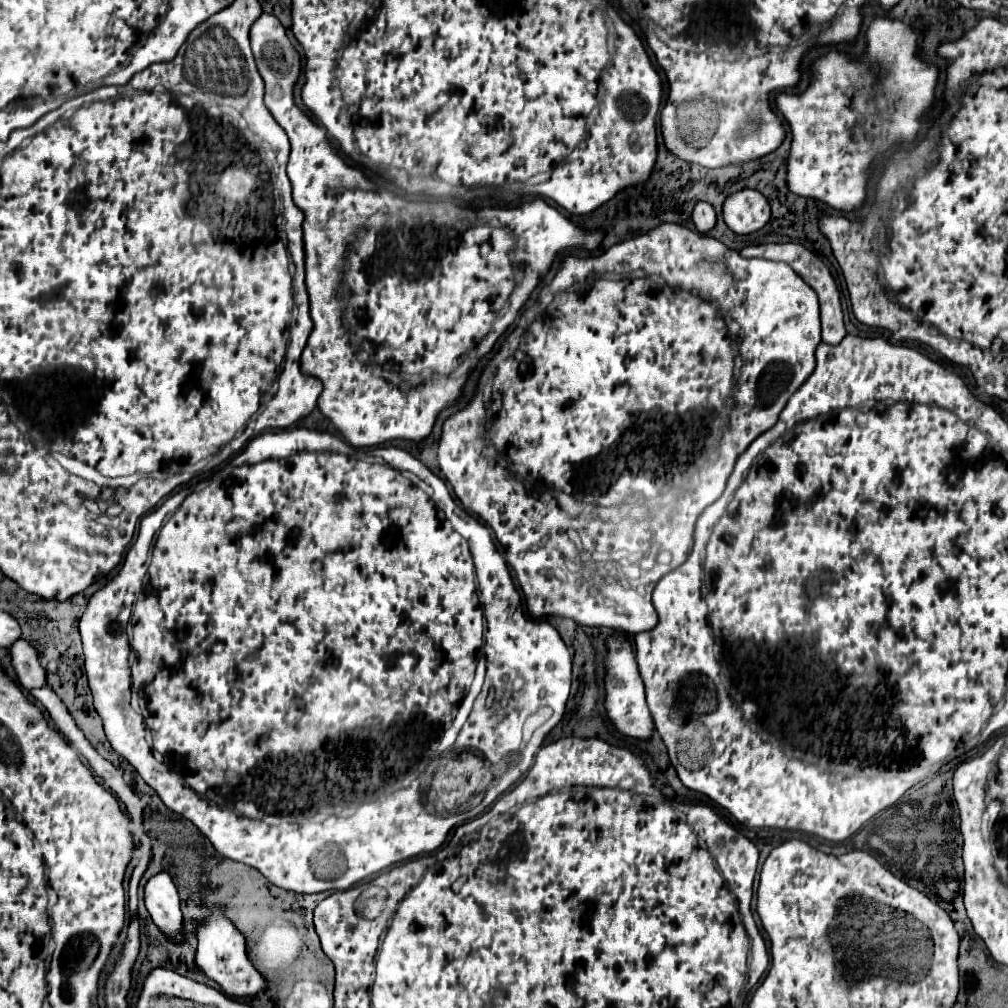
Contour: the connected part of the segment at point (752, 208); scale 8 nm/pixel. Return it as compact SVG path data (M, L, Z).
M739 190L723 204L723 220L735 234L751 234L761 230L771 218L767 198L757 190Z

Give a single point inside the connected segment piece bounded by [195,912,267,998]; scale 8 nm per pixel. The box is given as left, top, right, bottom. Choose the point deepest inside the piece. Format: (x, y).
(221, 955)

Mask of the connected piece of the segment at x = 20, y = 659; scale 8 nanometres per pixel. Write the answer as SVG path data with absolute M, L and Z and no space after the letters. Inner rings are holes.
M17 640L11 646L11 658L13 658L17 680L23 688L33 690L33 688L43 688L47 684L45 668L39 664L37 650L29 642Z

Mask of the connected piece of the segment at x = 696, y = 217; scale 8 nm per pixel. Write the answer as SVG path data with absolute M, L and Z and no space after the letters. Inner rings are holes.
M697 202L697 206L693 208L693 224L701 234L707 234L713 226L715 226L715 210L709 202Z

